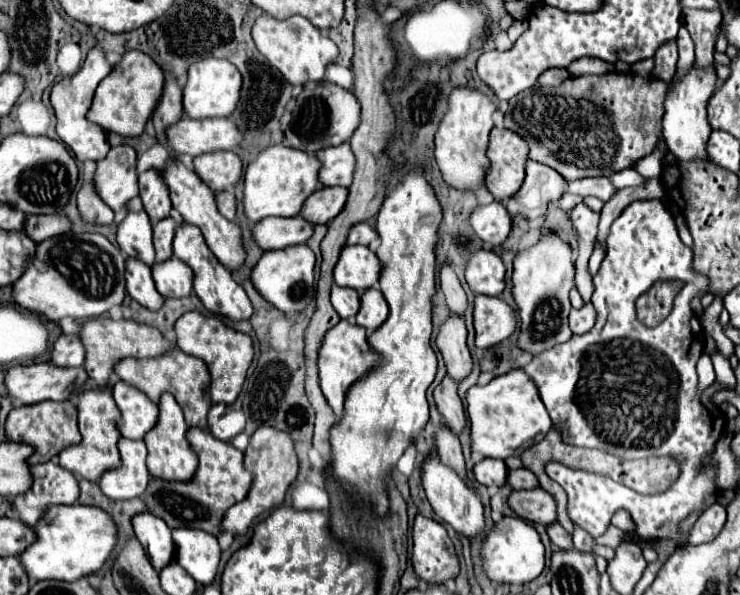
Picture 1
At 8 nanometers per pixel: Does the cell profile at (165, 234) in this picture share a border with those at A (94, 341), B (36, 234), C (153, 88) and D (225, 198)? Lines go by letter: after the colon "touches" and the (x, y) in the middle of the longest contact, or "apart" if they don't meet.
A: apart
B: apart
C: apart
D: apart

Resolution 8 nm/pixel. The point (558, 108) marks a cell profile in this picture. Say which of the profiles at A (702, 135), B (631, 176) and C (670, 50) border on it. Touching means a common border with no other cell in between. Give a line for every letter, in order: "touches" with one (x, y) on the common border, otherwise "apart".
A: touches (663, 112)
B: touches (621, 170)
C: touches (658, 79)

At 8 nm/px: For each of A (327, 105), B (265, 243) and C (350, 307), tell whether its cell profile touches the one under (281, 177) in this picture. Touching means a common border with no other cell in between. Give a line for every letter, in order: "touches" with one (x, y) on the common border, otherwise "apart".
A: touches (298, 149)
B: touches (275, 216)
C: apart

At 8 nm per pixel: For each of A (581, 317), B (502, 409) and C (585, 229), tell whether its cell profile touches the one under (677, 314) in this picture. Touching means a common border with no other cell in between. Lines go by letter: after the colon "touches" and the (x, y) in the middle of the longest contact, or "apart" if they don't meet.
A: touches (595, 320)
B: touches (539, 395)
C: touches (594, 288)

